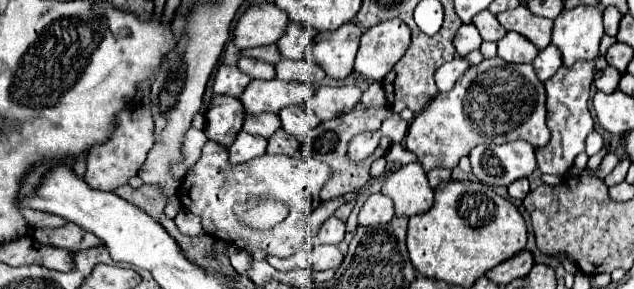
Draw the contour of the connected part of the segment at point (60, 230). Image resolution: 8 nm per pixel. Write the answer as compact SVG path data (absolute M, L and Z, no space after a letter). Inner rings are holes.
M66 223L64 227L56 227L56 229L34 229L32 235L34 239L46 245L62 247L68 251L80 251L100 245L100 239L94 233L78 227L76 223Z

